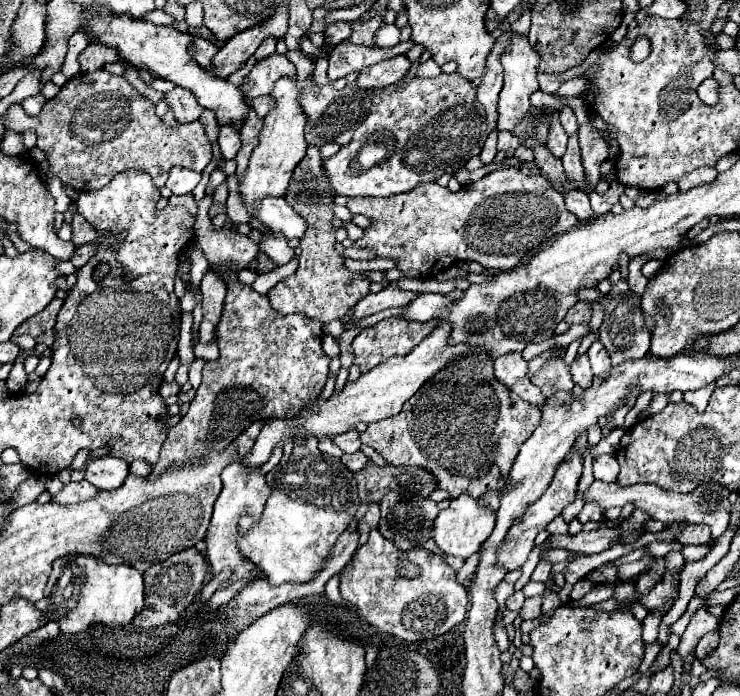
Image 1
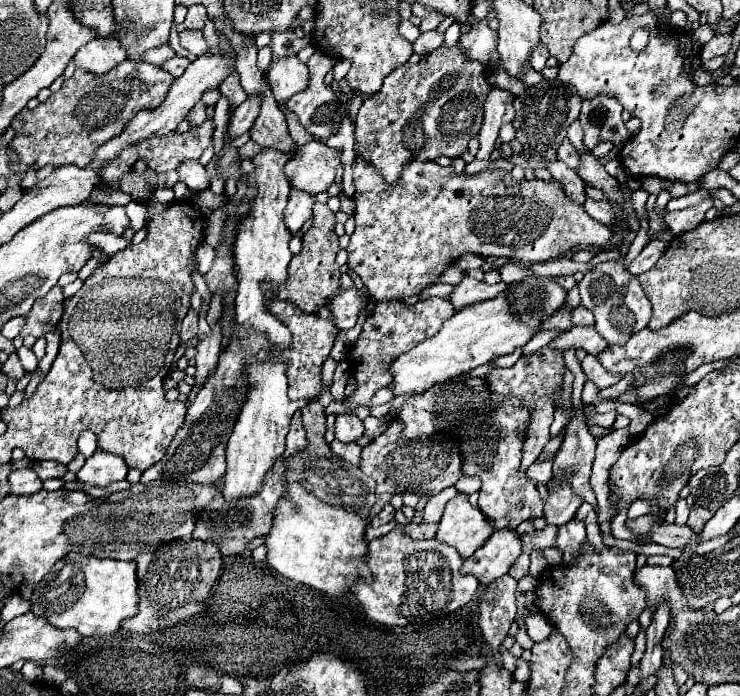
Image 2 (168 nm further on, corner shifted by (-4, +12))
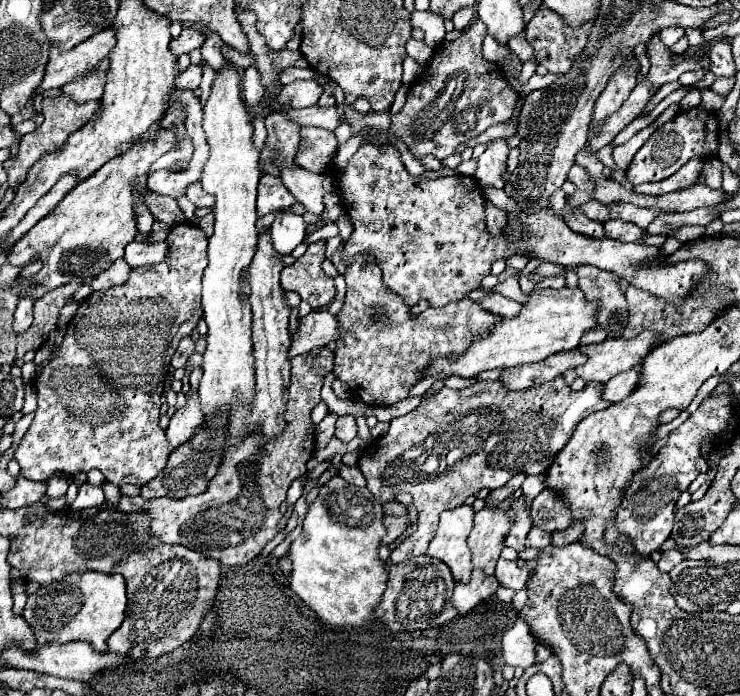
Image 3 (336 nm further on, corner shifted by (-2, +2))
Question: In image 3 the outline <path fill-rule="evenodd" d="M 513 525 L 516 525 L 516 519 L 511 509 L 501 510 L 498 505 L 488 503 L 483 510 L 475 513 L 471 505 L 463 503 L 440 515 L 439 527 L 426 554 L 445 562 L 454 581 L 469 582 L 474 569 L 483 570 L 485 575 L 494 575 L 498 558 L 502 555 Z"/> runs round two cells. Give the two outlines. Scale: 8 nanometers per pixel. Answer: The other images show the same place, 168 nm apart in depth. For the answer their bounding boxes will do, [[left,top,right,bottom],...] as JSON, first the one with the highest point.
[[428,504,474,582],[467,503,516,575]]

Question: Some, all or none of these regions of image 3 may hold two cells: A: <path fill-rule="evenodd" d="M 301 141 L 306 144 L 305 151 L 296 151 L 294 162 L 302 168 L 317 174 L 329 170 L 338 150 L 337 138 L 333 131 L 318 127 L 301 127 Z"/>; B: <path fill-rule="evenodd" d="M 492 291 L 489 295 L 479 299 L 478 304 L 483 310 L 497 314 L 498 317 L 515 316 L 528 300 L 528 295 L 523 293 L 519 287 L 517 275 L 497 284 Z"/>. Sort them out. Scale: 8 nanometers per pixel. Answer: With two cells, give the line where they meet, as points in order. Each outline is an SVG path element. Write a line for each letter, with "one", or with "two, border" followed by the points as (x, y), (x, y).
A: one
B: two, border (493, 291), (498, 291), (522, 304)

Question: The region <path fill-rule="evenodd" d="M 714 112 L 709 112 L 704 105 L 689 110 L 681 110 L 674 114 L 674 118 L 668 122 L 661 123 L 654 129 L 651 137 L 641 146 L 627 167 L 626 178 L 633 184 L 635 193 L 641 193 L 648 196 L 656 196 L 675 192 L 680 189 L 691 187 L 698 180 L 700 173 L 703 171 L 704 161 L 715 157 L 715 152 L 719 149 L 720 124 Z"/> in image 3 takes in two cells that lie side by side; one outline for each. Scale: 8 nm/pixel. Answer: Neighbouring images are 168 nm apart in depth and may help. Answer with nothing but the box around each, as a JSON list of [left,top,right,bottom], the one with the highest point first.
[[626,105,720,186],[633,158,704,196]]

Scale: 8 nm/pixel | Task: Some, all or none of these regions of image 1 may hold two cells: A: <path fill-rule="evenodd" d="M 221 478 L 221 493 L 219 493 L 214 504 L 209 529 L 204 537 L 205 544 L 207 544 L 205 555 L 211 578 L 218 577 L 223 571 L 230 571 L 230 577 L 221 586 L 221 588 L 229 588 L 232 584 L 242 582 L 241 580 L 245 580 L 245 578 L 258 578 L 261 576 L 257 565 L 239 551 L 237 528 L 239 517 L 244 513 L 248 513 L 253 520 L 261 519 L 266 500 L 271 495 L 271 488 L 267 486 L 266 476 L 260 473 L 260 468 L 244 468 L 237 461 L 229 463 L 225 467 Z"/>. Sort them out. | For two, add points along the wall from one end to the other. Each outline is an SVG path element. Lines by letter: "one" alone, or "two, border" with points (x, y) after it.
A: one

